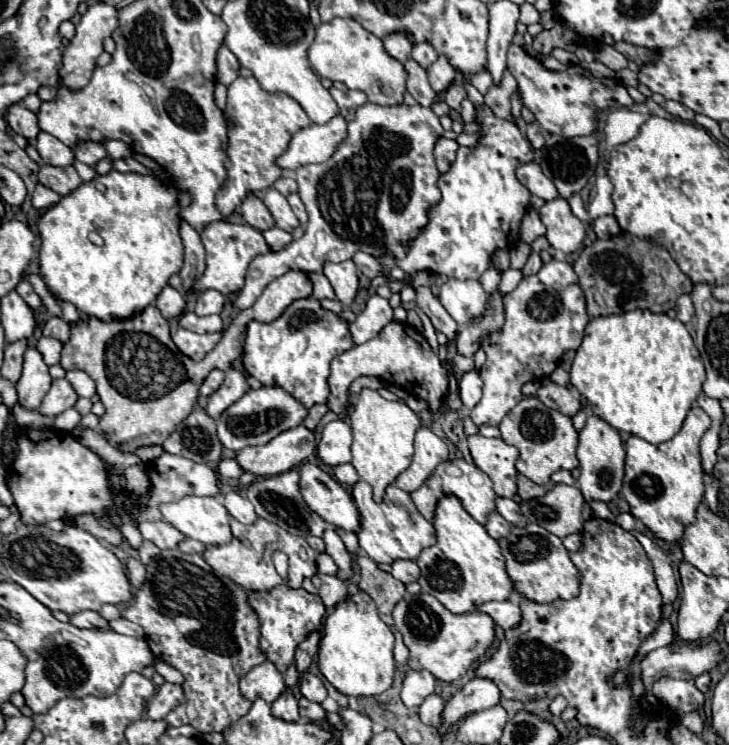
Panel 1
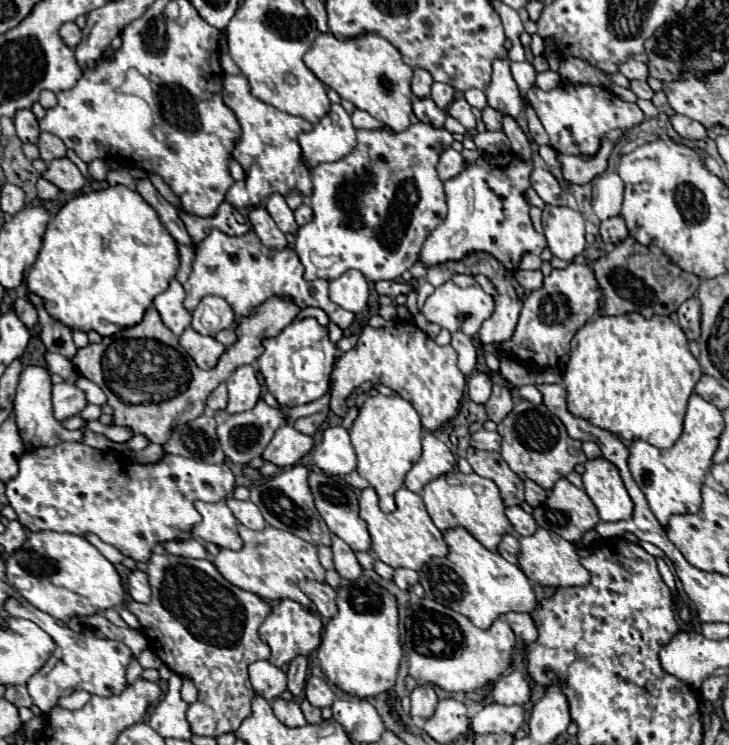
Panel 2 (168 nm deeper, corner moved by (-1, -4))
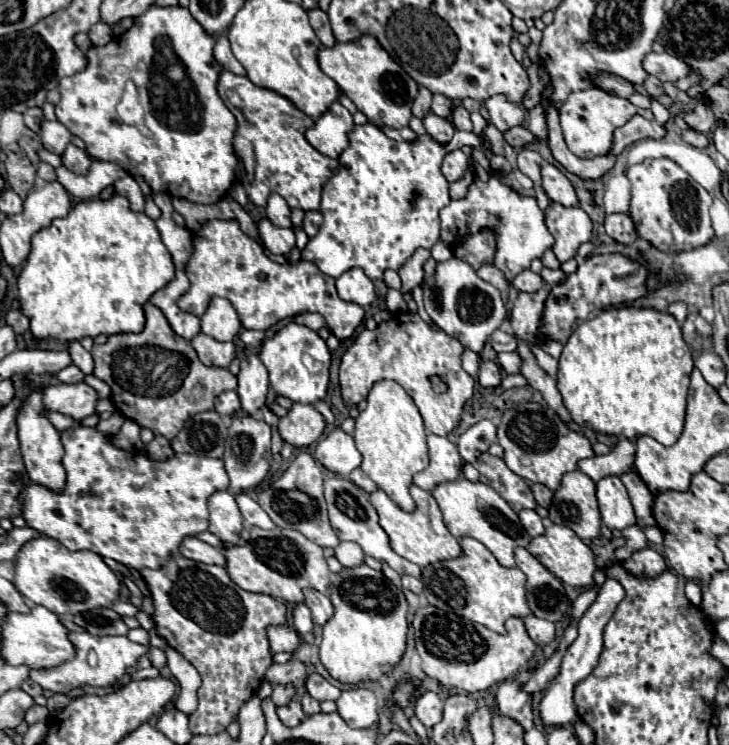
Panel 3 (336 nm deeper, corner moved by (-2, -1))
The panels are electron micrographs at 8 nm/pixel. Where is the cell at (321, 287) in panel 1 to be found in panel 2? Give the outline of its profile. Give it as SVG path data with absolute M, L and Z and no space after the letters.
M212 230L196 246L192 274L186 280L184 290L186 290L184 308L188 312L194 312L204 296L214 294L224 298L238 316L246 316L250 308L262 304L272 294L280 294L280 296L292 296L292 300L300 308L306 306L322 308L330 316L330 320L334 320L342 330L346 330L354 320L352 312L340 308L338 304L332 304L328 296L328 280L314 280L314 282L304 280L304 266L300 264L300 258L292 248L284 248L284 250L266 248L256 236L256 232L252 230L238 238L228 236L220 230Z

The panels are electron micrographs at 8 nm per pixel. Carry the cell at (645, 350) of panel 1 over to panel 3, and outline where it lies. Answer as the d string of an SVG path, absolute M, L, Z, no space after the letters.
M613 307L601 311L593 319L583 321L571 333L559 357L557 389L563 397L563 405L577 425L589 427L595 433L627 439L649 435L663 445L673 445L683 433L685 399L691 371L691 349L689 345L685 345L681 327L671 313L637 307Z

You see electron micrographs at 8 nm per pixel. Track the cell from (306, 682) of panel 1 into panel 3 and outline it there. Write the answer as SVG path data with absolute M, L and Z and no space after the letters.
M311 673L307 677L307 683L305 683L305 689L311 697L315 697L317 701L327 701L327 699L337 699L339 697L339 689L335 685L331 685L327 679L323 679L319 673Z

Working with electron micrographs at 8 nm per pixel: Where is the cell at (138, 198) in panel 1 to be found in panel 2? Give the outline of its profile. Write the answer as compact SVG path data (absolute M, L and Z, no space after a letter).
M108 186L106 190L92 190L88 194L80 194L76 198L72 198L68 204L64 204L58 214L48 222L48 228L46 228L46 234L44 234L44 240L42 240L42 250L32 266L32 270L28 272L28 278L26 278L26 284L28 284L28 290L42 296L46 300L46 310L56 318L60 320L62 324L70 326L70 328L78 328L78 330L96 330L100 336L104 336L104 322L110 322L110 324L116 324L118 328L130 328L130 326L136 326L140 324L146 308L152 304L154 296L158 296L160 292L164 292L168 288L168 282L176 276L178 272L178 266L180 266L180 252L178 252L178 244L176 240L170 236L170 232L164 228L164 224L160 222L160 216L158 212L136 192L136 190L130 190L128 186Z

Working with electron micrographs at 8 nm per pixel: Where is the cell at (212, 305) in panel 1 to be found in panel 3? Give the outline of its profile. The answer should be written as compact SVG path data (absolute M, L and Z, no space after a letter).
M213 299L201 317L201 331L217 341L233 341L241 331L237 311L225 299Z

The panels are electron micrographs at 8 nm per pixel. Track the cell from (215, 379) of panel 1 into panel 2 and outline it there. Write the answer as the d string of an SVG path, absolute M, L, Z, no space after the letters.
M220 384L210 396L208 396L208 408L212 410L224 410L224 404L228 402L228 392L226 384Z

